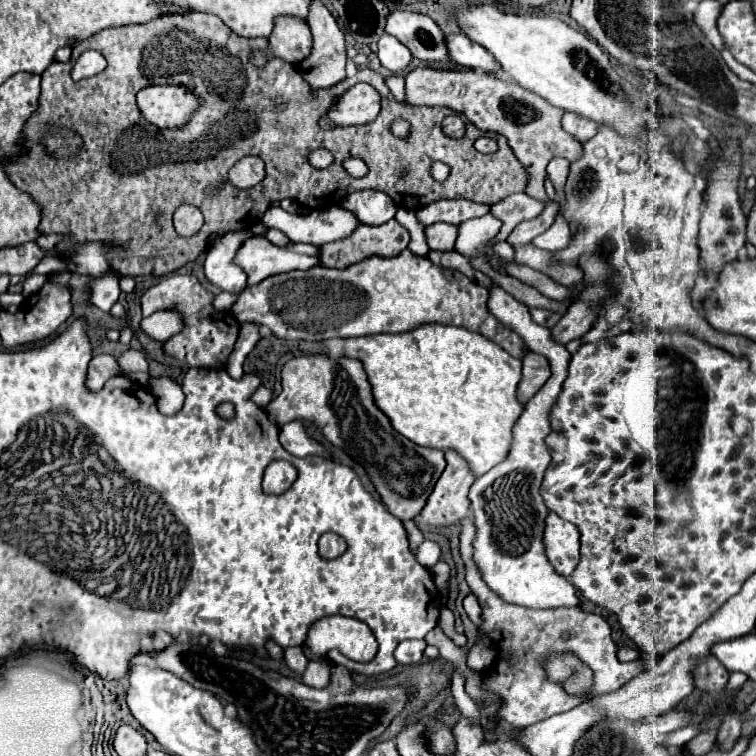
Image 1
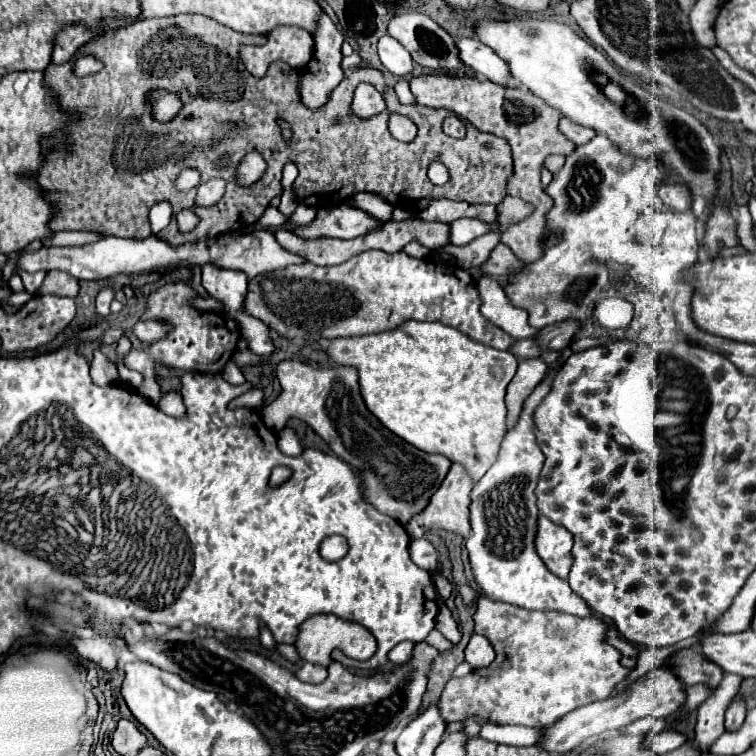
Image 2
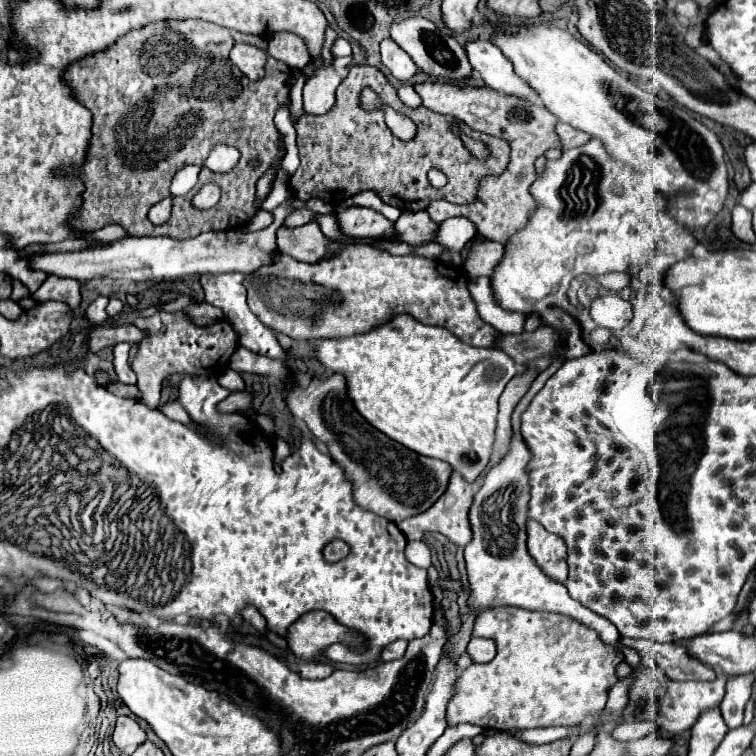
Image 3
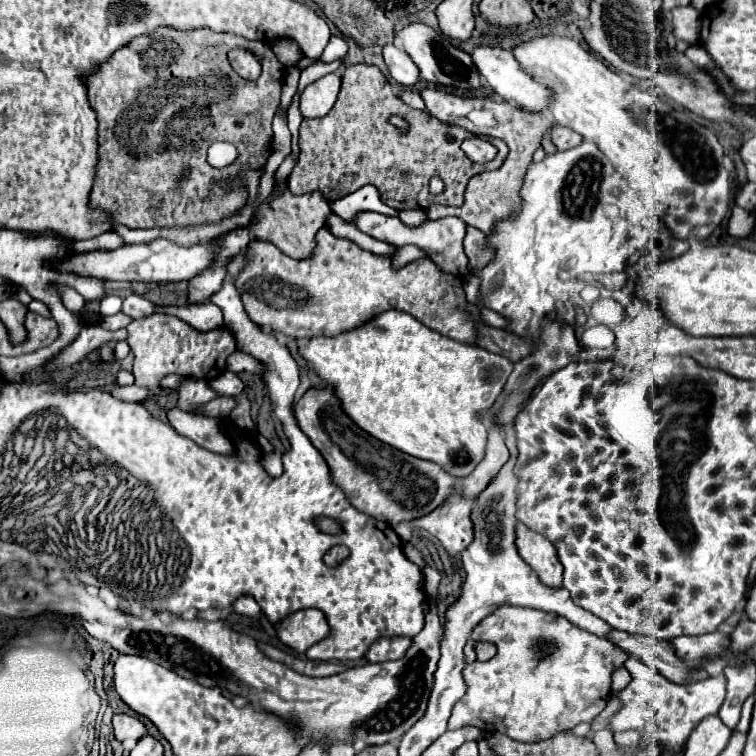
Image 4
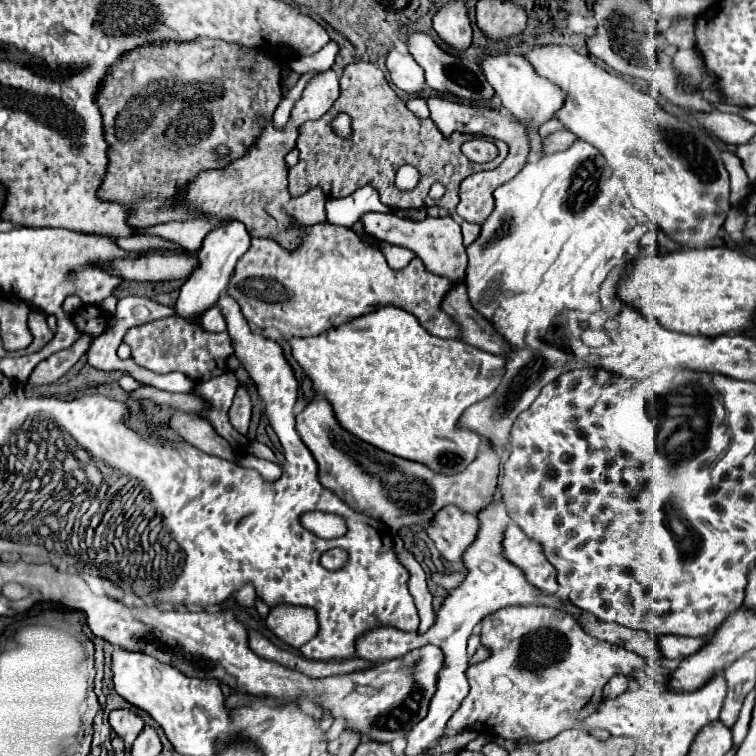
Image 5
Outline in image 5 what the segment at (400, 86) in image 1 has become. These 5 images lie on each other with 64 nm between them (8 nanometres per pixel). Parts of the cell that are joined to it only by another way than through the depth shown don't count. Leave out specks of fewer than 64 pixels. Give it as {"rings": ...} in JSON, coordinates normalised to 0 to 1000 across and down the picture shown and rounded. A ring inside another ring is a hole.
{"rings":[[[542,127],[542,130],[537,132],[537,140],[540,140],[550,153],[556,153],[556,156],[563,156],[563,153],[566,153],[563,132],[556,130],[556,127]]]}

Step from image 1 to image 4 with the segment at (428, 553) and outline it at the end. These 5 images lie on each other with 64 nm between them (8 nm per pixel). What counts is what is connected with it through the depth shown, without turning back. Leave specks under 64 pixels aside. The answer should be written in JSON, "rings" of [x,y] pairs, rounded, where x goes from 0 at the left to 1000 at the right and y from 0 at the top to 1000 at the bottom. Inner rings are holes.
{"rings":[[[538,718],[533,725],[536,735],[556,751],[561,751],[563,743],[557,730],[549,726],[542,718]]]}

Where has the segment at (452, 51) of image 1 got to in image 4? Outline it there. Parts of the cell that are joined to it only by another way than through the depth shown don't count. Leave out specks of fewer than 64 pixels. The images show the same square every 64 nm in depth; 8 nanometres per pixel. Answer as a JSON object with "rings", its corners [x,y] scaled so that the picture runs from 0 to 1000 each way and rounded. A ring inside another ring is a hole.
{"rings":[[[630,61],[622,69],[630,93],[643,103],[643,108],[648,111],[648,116],[653,119],[653,124],[659,124],[661,130],[672,132],[672,135],[683,135],[688,143],[701,146],[701,148],[720,148],[725,140],[725,116],[720,116],[717,111],[709,111],[698,98],[693,98],[683,82],[683,77],[659,61]]]}

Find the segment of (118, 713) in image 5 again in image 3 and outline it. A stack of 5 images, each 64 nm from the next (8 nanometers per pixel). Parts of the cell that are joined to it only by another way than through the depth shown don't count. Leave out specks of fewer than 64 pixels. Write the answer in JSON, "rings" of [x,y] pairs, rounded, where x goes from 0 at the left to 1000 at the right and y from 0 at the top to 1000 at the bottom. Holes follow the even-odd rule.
{"rings":[[[156,947],[153,952],[153,966],[151,966],[151,974],[148,974],[153,989],[159,989],[161,995],[175,989],[175,995],[190,984],[193,979],[193,968],[185,963],[185,958],[169,947]]]}

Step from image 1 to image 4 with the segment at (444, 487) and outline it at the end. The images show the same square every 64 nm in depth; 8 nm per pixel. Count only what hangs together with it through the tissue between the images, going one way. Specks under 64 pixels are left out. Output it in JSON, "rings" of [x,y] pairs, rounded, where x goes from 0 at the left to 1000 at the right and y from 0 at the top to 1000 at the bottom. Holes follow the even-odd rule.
{"rings":[[[598,653],[595,661],[590,661],[582,672],[571,675],[569,683],[558,683],[545,690],[532,690],[524,696],[524,704],[534,717],[540,717],[548,701],[558,698],[571,709],[577,709],[595,730],[595,735],[603,735],[627,714],[627,701],[622,688],[624,667],[627,661],[614,659],[608,653]]]}

